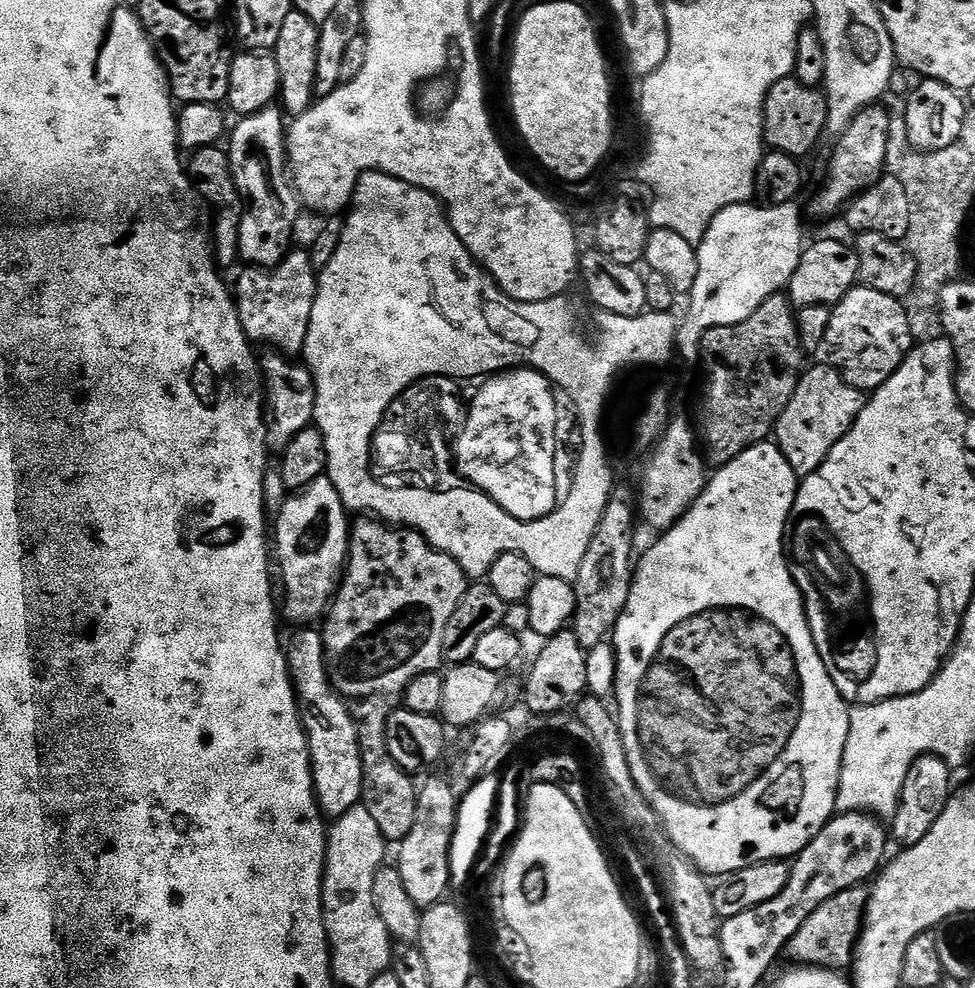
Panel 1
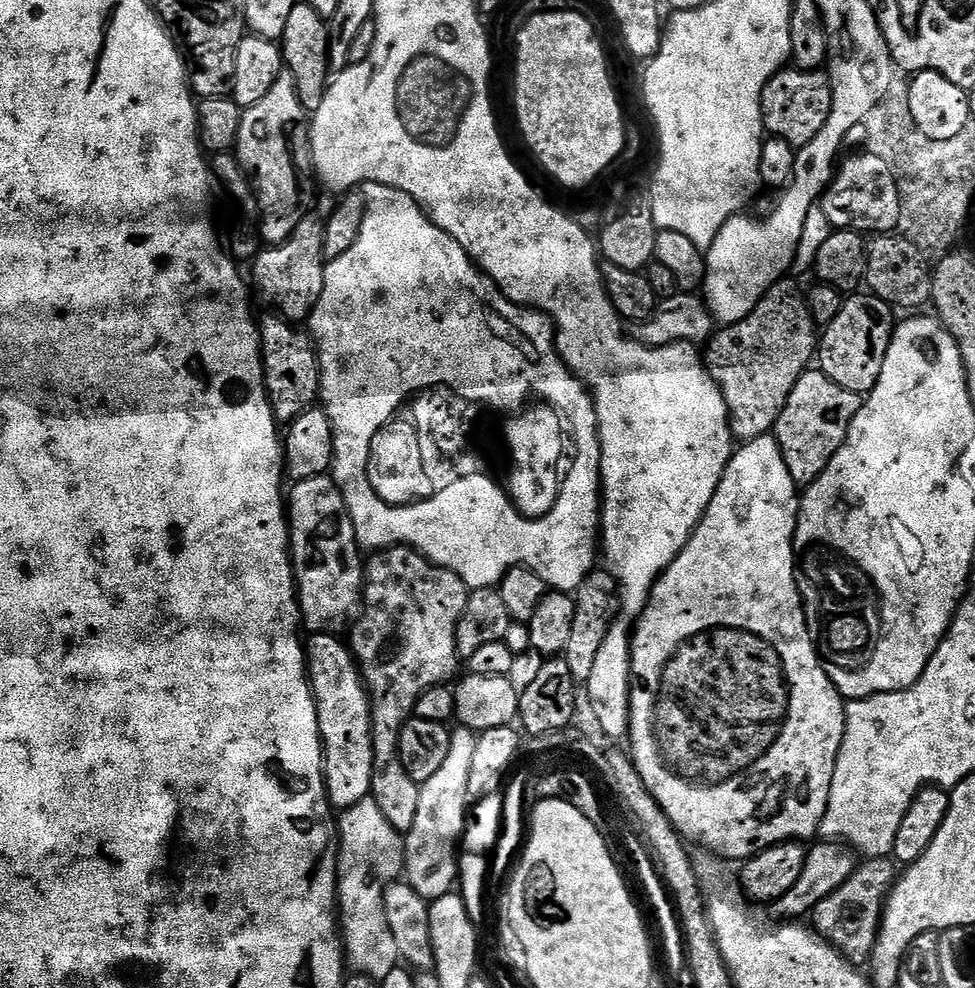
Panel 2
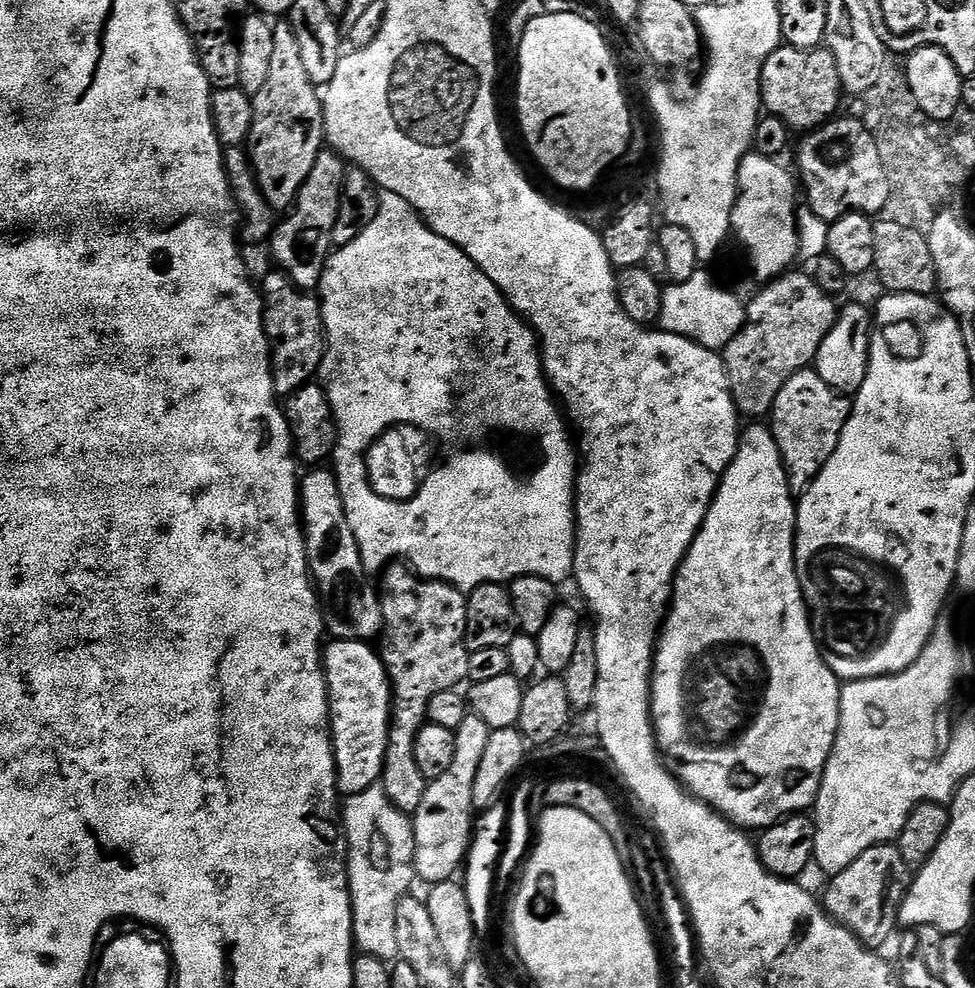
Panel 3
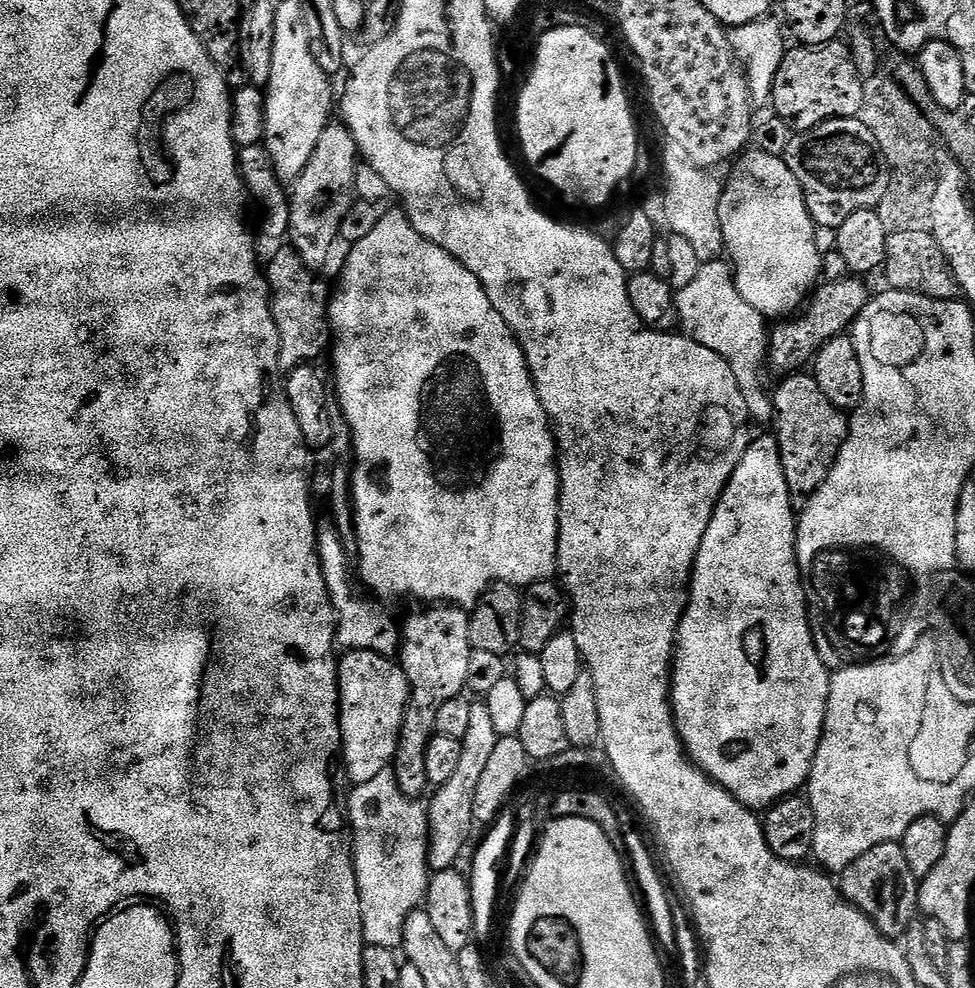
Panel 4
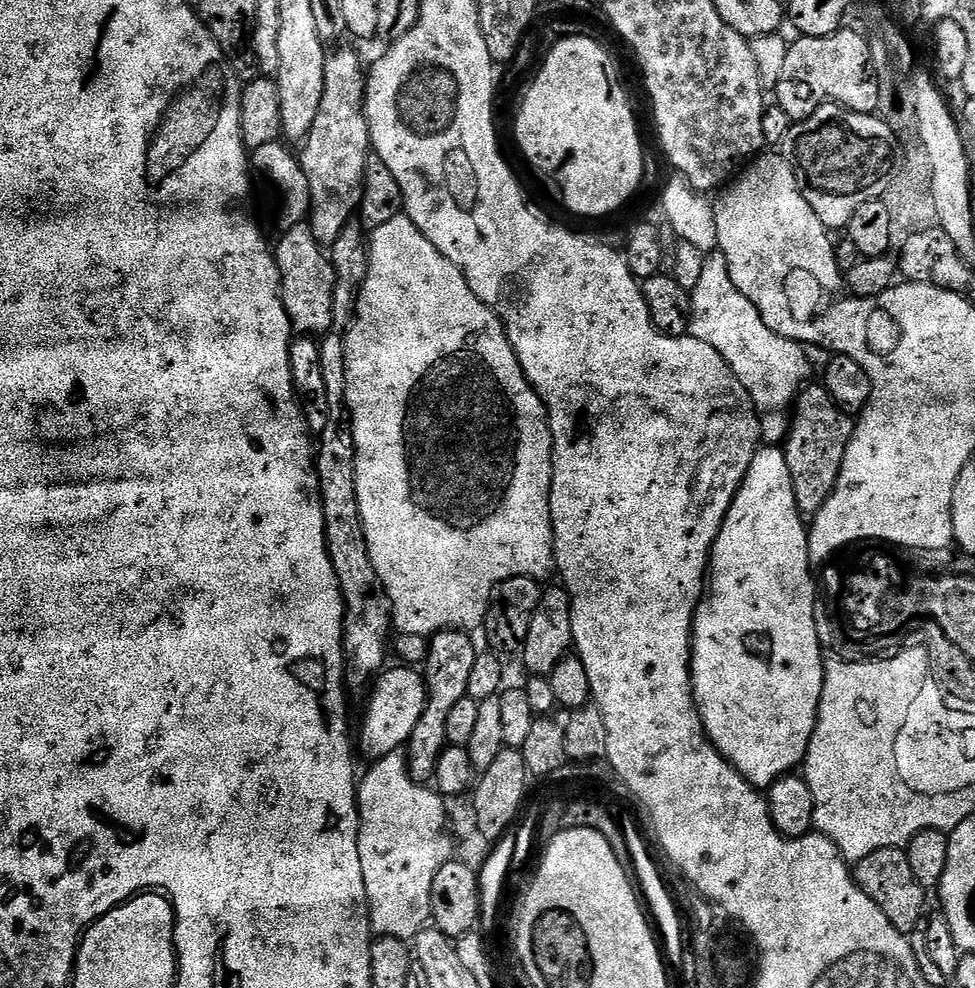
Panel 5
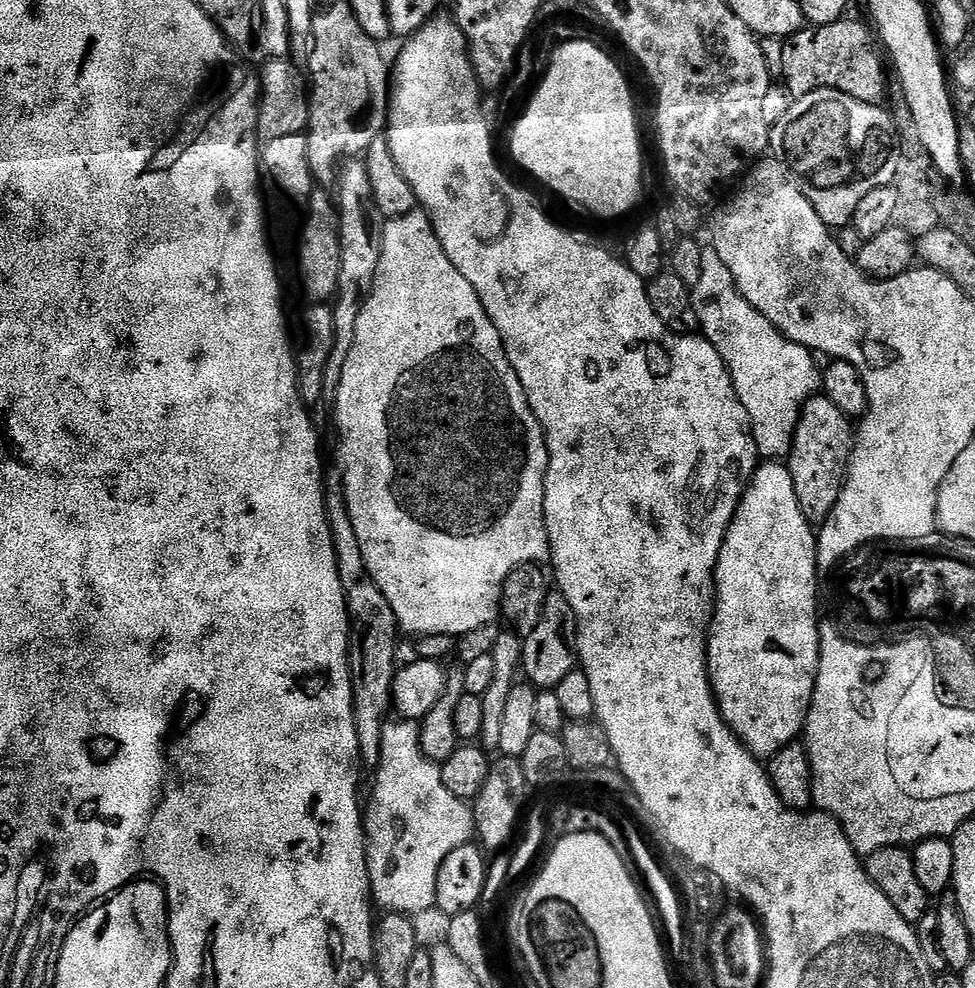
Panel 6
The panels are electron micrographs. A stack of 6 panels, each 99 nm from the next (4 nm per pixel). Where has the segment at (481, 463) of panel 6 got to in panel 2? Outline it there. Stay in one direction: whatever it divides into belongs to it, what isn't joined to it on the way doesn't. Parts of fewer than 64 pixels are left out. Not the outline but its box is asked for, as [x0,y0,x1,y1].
[310,183,600,594]

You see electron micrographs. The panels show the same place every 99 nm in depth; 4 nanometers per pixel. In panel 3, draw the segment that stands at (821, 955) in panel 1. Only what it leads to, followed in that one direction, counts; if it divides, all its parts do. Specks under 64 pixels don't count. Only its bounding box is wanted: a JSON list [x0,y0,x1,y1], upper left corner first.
[822,843,910,950]

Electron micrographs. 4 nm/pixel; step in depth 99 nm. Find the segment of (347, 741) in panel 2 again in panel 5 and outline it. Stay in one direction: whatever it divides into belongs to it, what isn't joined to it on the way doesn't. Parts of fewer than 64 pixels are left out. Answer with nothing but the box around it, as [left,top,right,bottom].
[358,666,428,762]

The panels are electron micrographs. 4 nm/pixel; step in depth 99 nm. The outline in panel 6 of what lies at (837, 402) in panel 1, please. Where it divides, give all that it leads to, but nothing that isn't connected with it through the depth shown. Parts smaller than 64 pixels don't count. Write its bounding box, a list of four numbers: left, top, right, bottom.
[786,394,853,526]

